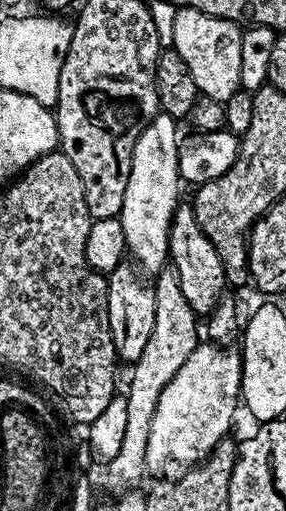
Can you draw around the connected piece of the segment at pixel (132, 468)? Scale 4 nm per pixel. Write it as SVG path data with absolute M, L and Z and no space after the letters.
M173 266L163 267L153 280L152 286L156 297L156 325L152 329L152 337L148 337L148 345L144 345L144 353L132 364L131 371L134 372L130 375L130 392L126 391L124 395L127 401L128 422L125 423L120 453L116 454L104 469L106 483L110 488L116 489L115 491L137 486L138 478L144 475L148 429L152 429L152 413L156 413L156 401L160 399L160 393L164 393L164 385L168 385L168 381L176 377L180 365L184 365L184 361L188 361L191 353L200 346L199 320L192 305L188 305L184 293L180 291L180 281Z

